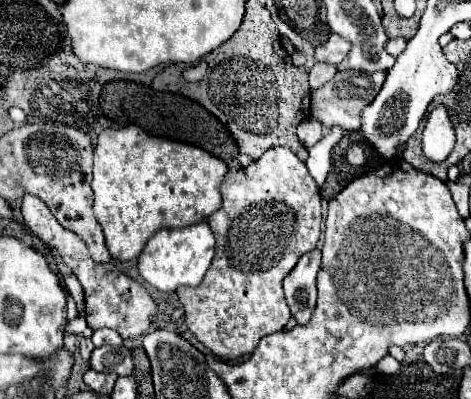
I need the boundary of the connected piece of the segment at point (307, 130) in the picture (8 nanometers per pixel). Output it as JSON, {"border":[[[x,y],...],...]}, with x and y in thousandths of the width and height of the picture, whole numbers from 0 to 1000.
{"border":[[[654,296],[633,311],[633,346],[650,371],[662,371],[684,346],[684,316],[667,296]]]}

